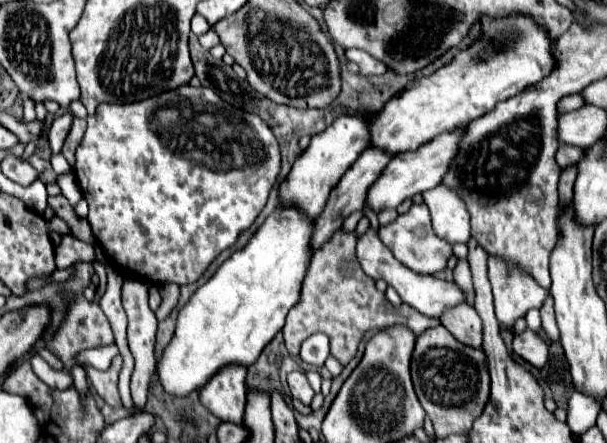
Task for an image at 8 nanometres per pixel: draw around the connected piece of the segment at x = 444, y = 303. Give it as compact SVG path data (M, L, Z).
M369 229L359 241L357 241L357 259L363 267L363 271L373 277L373 279L383 279L387 285L395 287L395 291L399 293L399 297L403 299L403 303L415 307L419 313L427 315L427 317L439 317L441 313L445 313L449 307L457 307L461 303L467 303L467 297L463 293L463 289L455 283L455 281L445 281L439 279L435 275L421 275L421 273L413 273L413 269L405 267L401 261L397 261L393 257L393 253L381 243L379 235Z

